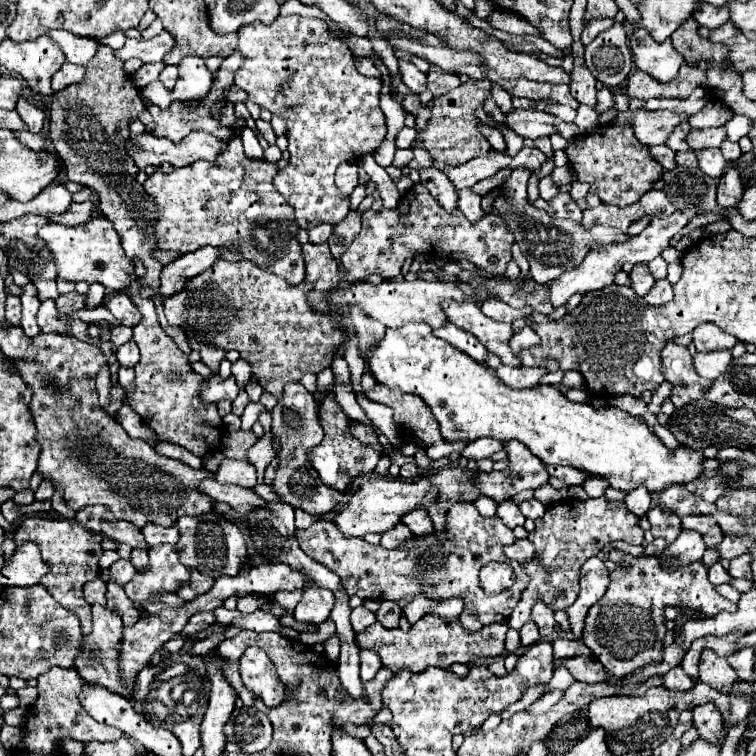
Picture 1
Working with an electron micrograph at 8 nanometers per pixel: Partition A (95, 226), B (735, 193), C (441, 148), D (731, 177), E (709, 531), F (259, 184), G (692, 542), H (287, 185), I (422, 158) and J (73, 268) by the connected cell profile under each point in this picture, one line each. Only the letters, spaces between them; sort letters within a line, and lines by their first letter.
A J
B D
C
E
F
G
H
I

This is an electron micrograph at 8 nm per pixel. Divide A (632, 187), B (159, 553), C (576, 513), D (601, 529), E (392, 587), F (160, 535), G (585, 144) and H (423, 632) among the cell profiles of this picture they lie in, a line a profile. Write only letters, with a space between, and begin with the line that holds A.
A G
B
C D
E
F
H

